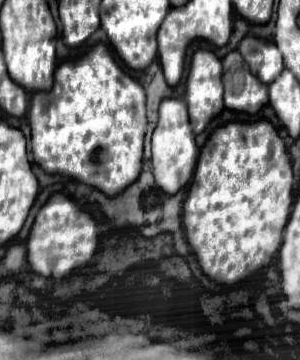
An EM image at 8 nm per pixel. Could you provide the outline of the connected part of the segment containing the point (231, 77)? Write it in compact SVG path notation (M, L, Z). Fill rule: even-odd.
M233 51L223 59L223 85L225 107L231 111L257 115L261 107L269 103L267 87L251 75L239 51Z

